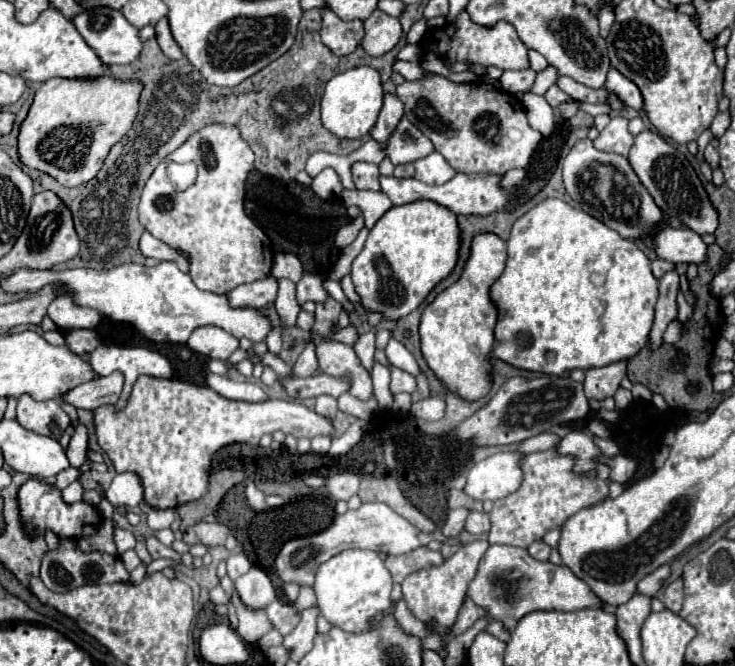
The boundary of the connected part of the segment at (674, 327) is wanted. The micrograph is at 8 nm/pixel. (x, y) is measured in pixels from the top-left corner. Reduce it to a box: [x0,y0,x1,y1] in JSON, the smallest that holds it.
[663,320,681,344]

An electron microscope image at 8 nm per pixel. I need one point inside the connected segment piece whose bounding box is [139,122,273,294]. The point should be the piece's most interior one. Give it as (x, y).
(207, 222)

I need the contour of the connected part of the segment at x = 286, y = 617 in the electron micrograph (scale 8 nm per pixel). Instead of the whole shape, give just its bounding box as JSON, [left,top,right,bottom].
[265,602,299,636]

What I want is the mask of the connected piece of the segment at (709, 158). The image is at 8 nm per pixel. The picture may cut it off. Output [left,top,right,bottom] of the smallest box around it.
[703,140,719,170]

